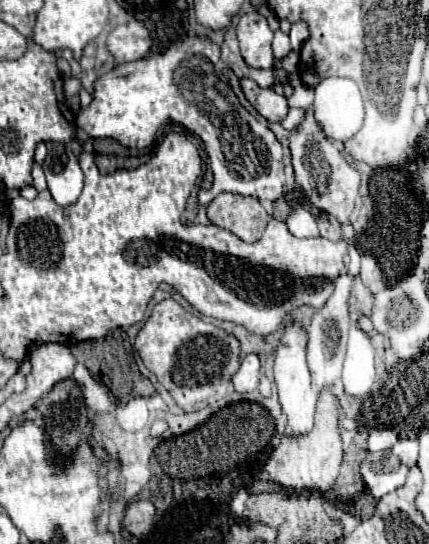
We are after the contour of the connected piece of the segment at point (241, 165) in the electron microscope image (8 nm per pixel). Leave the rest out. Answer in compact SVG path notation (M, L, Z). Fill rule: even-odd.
M184 37L164 53L112 69L98 79L90 107L78 113L76 125L90 137L112 137L130 149L150 147L158 129L168 123L178 123L200 137L214 171L212 187L198 193L202 205L208 205L224 191L268 201L286 195L282 145L266 125L258 123L240 105L230 89L228 67L220 59L220 47L206 37ZM222 133L226 133L226 155L220 141Z

